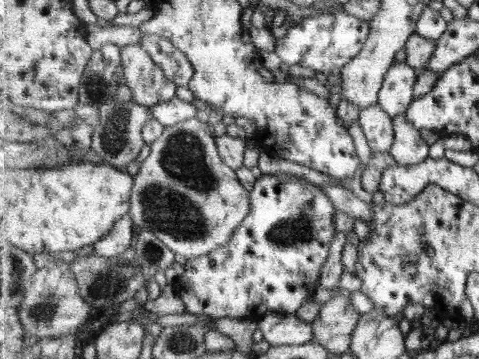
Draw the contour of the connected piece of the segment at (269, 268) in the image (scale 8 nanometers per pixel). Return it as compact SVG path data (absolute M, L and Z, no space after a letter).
M280 173L278 175L261 175L257 179L254 188L251 190L251 211L246 219L234 232L230 241L224 247L220 246L208 255L202 255L195 259L187 259L184 268L185 271L177 280L178 293L187 306L188 313L204 314L212 319L232 318L242 320L260 321L267 314L271 313L295 313L303 306L306 298L311 296L317 289L321 270L329 258L331 251L331 242L336 236L336 224L334 224L334 205L333 202L323 193L323 189L314 184L308 183L299 177L290 176L289 174Z

